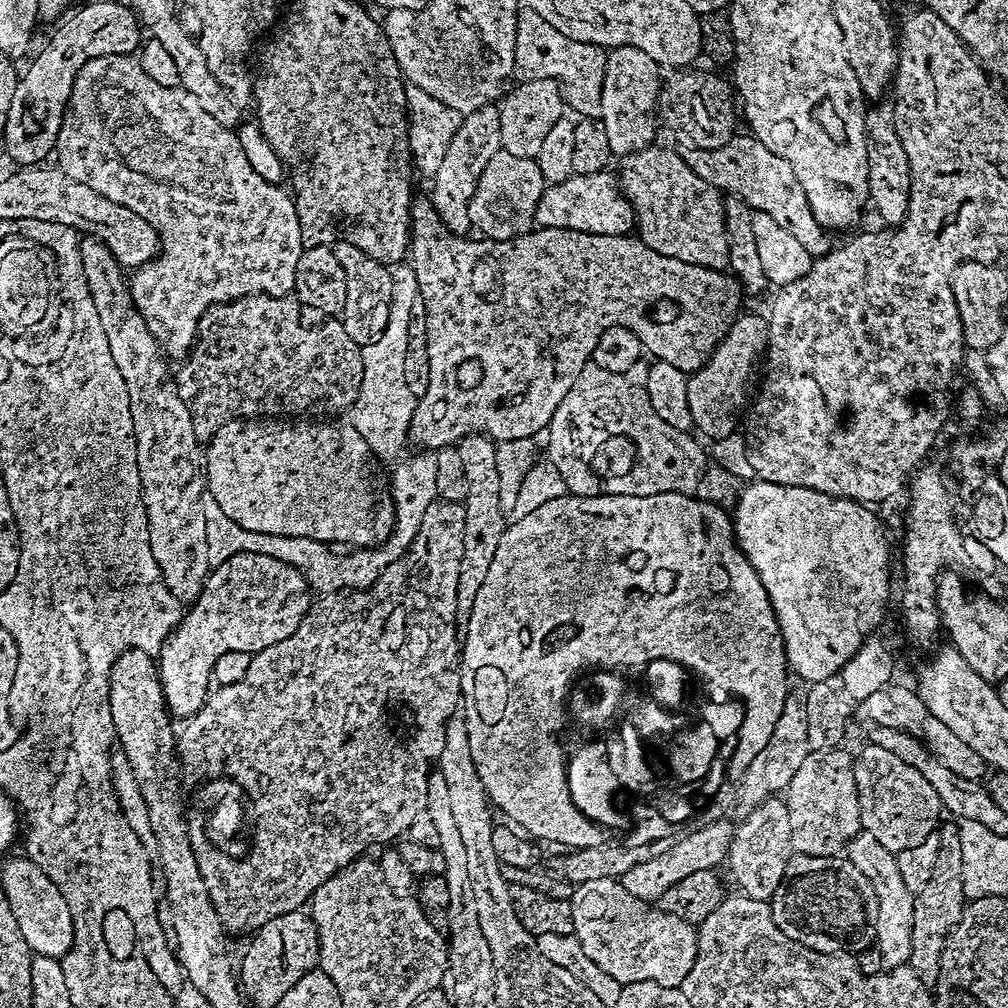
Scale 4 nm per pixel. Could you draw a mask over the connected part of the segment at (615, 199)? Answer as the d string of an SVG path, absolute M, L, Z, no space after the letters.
M613 171L591 172L588 175L573 173L562 182L545 187L536 207L535 223L544 228L611 236L629 235L635 229L635 209L622 195L619 179Z

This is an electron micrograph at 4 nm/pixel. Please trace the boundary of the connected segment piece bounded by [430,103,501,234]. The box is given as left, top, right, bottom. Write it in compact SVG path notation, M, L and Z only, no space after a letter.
M495 103L483 104L461 119L436 176L430 180L430 199L434 210L438 210L438 218L442 218L453 234L464 234L472 228L468 209L470 198L474 196L478 178L482 178L482 170L486 170L486 162L490 162L490 158L498 151L501 151L500 109Z

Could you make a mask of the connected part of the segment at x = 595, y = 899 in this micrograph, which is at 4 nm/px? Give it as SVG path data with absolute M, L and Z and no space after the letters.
M610 877L575 885L571 901L574 914L572 935L578 938L586 958L590 958L594 966L606 970L606 974L610 974L610 978L614 978L621 986L634 982L658 982L667 988L679 988L686 974L690 974L690 966L694 966L696 957L697 929L688 921L634 898L630 890L621 886L619 879Z

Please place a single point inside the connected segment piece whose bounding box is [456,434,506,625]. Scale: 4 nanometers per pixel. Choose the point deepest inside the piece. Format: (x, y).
(484, 525)

